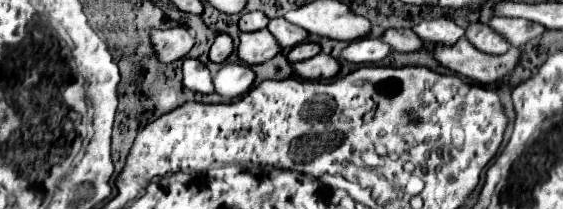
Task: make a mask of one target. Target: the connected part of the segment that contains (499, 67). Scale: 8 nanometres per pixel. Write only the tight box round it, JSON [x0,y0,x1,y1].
[436,37,522,83]

